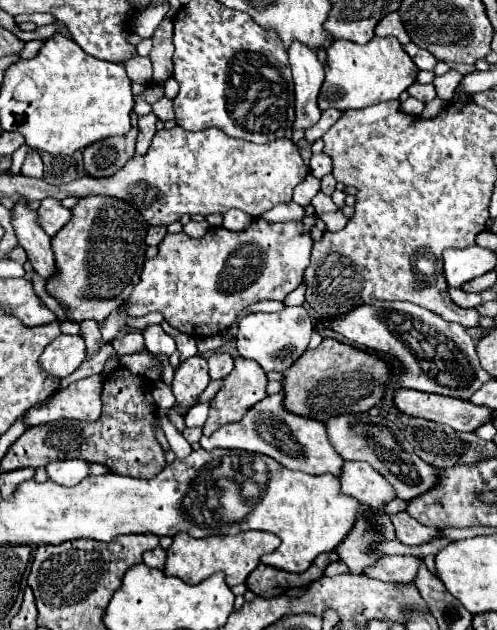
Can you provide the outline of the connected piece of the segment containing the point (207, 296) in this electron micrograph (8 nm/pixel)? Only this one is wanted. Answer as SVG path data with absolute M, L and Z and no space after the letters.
M253 219L251 225L239 233L227 231L223 227L211 227L201 239L193 239L183 231L167 233L165 239L159 243L157 257L145 261L141 281L129 295L125 309L133 317L143 317L157 311L171 327L195 339L219 335L227 331L237 319L237 315L249 305L255 305L265 299L283 301L303 281L303 273L309 267L311 247L313 239L303 229L301 221L271 225L265 219Z

